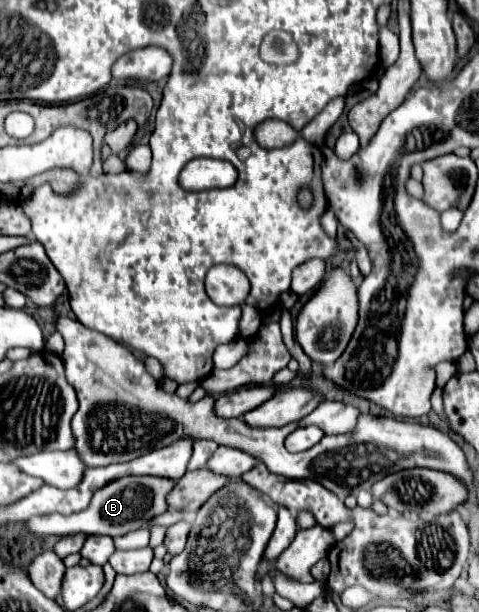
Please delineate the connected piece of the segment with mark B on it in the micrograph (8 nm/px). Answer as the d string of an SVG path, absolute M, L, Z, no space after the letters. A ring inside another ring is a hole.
M122 477L118 481L108 483L106 487L98 489L92 497L92 503L88 509L72 513L72 515L44 515L44 517L32 517L26 521L26 527L34 535L72 535L72 533L86 533L86 535L124 535L128 531L146 527L148 521L164 511L168 511L166 495L172 491L176 483L162 477Z

